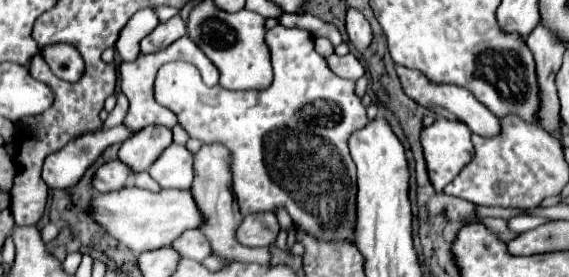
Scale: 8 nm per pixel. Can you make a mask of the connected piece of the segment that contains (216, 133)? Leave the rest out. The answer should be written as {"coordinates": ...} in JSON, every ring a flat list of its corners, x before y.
{"coordinates":[[274,27,270,31,266,31,266,45,270,49,272,55,272,69,274,69,274,79,270,83,270,87,266,87,264,91,230,91,230,89,222,89,220,85,216,87,208,87,204,85,198,69,192,63,186,61,174,61,168,65,162,65,156,81,154,81,154,97,160,105,168,107,170,111,176,113,178,123,190,133,192,139,200,139,204,145,208,143,224,143,230,151,232,151,232,173,234,173,234,193,238,197,240,203,240,211,244,215,248,213,264,213,264,211,276,211,278,207,284,207,288,211,288,215,294,219,296,229,312,235,312,237,320,237,320,241,344,241,344,243,352,243,352,237,356,237,356,233,352,233,352,225,356,225,356,165,350,157,348,151,348,137,358,129,364,127,364,121,368,121,366,117,366,107,362,105,362,99,356,95,354,87,356,83,350,79,342,79,338,75,334,75,326,63,326,59,322,55,318,55,314,51,314,39,310,35,310,31,306,29,288,29,288,27]]}

